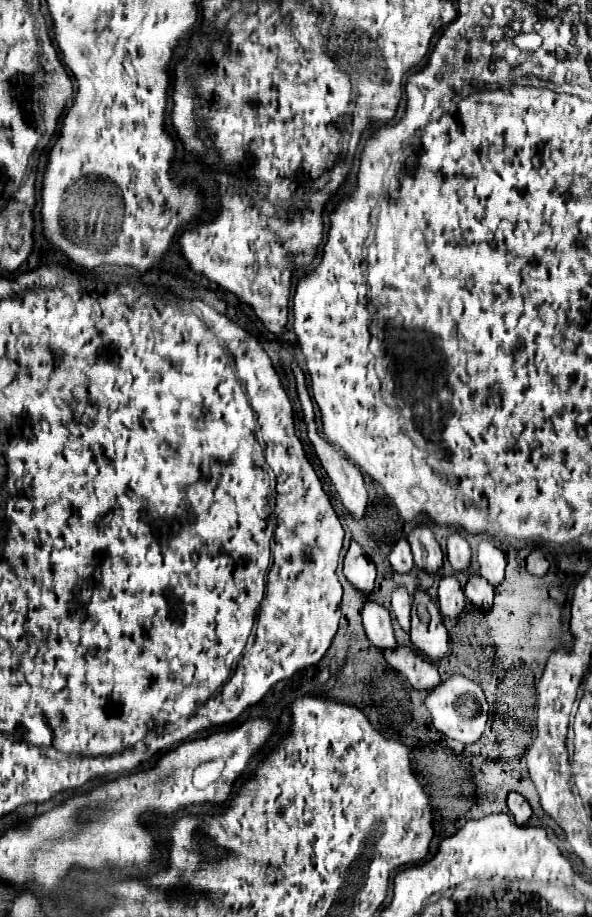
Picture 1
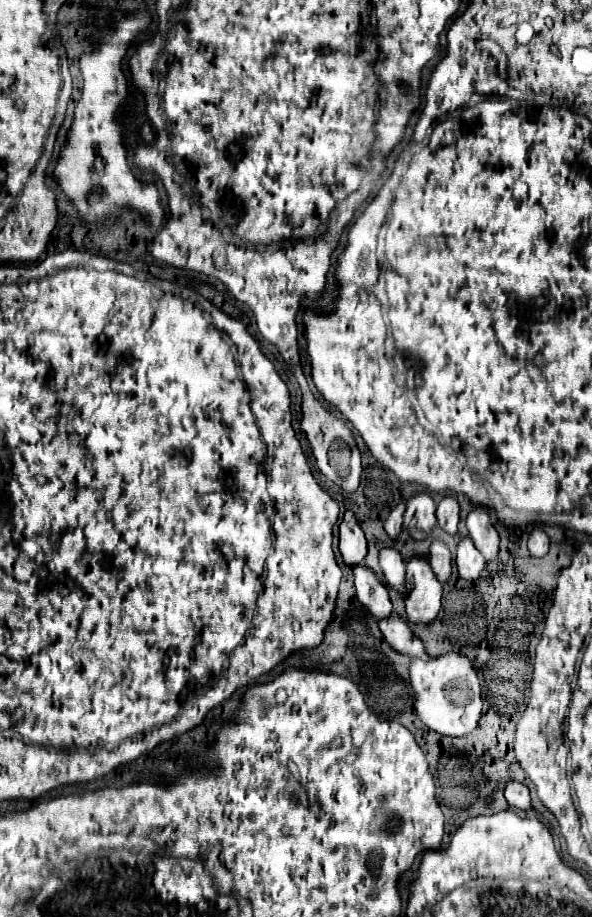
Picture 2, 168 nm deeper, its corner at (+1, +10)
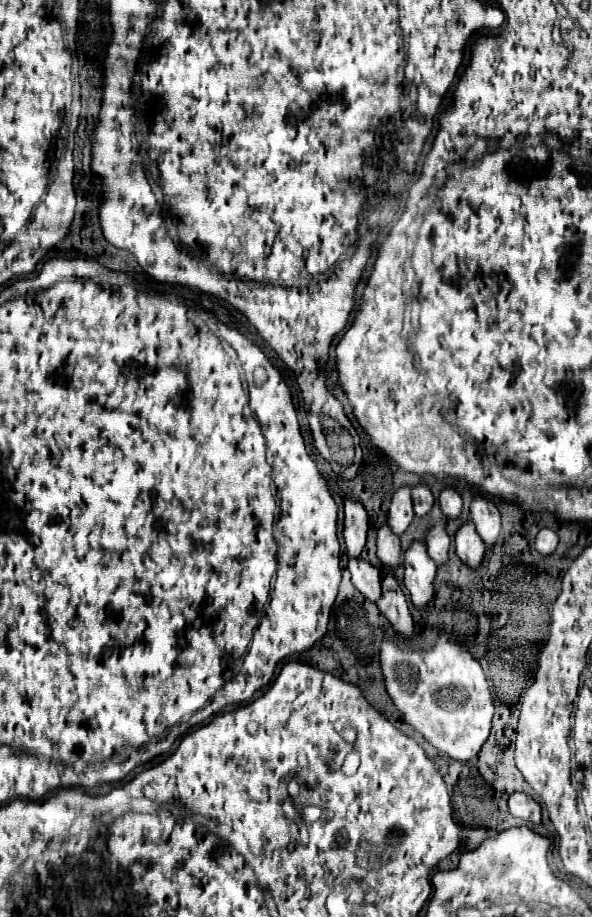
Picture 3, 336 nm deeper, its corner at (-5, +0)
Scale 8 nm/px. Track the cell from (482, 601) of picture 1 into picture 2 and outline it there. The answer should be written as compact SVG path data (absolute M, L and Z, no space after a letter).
M461 539L459 541L455 563L457 563L459 575L467 581L479 579L481 571L485 569L485 559L483 559L483 555L479 555L479 551L471 543L471 539Z

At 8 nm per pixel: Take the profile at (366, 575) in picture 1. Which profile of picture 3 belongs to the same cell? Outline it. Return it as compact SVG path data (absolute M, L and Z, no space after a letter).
M345 499L343 537L345 537L349 559L357 559L361 555L361 551L365 547L367 531L369 531L369 517L367 517L367 511L363 509L363 505L357 501Z

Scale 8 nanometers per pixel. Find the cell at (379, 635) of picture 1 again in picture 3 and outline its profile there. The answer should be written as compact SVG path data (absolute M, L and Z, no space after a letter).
M351 559L347 569L351 571L353 585L361 591L363 597L377 603L381 597L381 571L379 567L367 563L365 559Z

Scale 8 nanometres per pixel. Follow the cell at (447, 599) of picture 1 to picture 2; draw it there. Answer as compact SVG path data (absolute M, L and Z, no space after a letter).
M433 539L429 547L429 565L441 583L451 579L451 553L441 539Z

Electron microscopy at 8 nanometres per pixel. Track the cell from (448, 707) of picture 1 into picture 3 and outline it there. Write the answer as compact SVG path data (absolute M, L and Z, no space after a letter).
M441 635L431 651L401 651L395 643L387 641L383 643L379 657L387 693L391 695L395 707L403 713L403 719L413 725L435 749L451 759L469 761L475 757L489 737L495 707L487 689L485 673L473 655Z

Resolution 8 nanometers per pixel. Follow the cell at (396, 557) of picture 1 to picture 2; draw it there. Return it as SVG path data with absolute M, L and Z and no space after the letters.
M401 501L401 503L397 503L397 505L391 509L389 517L385 519L385 531L389 533L389 537L395 537L395 535L399 535L399 533L401 533L403 513L405 513L405 503Z

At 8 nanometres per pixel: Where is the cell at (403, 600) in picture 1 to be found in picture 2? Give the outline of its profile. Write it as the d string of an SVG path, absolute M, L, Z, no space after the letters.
M393 543L385 545L379 549L379 563L385 573L385 579L389 585L393 585L399 593L405 593L403 583L405 583L405 561L397 547Z

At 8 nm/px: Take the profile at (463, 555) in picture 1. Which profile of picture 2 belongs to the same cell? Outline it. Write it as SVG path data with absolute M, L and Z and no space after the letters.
M445 497L437 505L437 523L449 535L457 533L457 525L459 525L459 503L457 503L455 497Z

